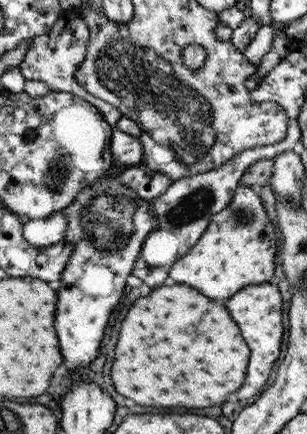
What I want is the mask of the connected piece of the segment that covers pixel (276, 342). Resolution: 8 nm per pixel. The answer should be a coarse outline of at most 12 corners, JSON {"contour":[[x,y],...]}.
{"contour":[[271,283],[227,301],[253,347],[239,401],[259,395],[281,355],[281,293]]}

